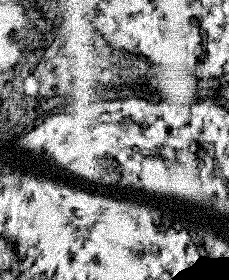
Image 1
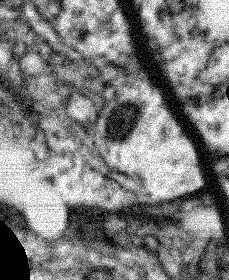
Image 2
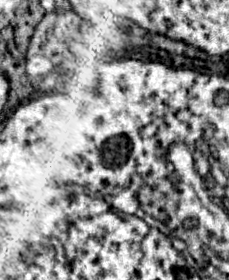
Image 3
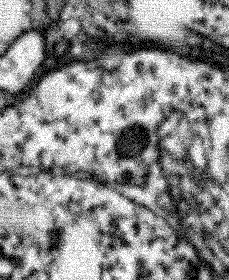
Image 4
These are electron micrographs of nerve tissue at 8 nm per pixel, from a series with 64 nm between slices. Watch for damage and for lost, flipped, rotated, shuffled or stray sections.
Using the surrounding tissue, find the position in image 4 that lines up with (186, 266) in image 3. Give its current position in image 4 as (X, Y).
(192, 263)

